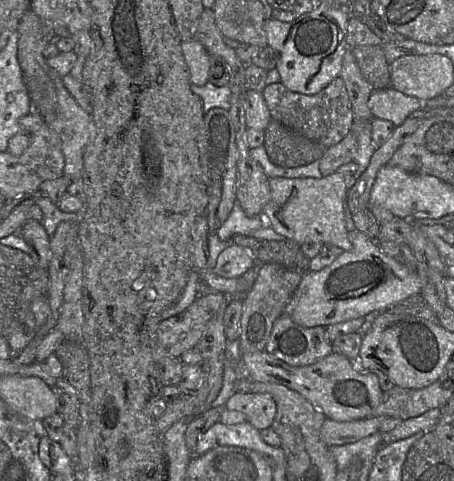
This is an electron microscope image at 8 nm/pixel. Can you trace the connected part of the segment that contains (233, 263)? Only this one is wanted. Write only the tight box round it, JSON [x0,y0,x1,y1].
[213,245,256,278]

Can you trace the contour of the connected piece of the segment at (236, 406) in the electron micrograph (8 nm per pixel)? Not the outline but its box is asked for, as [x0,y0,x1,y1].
[226,392,276,431]

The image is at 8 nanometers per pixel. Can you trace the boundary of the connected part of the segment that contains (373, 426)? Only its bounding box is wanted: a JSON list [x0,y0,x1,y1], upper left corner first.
[320,416,386,447]

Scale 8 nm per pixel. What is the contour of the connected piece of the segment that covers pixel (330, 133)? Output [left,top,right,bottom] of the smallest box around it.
[262,77,354,148]

